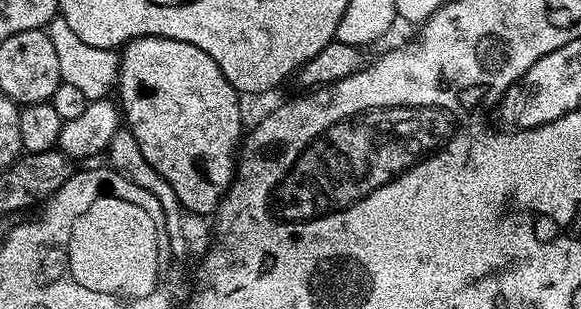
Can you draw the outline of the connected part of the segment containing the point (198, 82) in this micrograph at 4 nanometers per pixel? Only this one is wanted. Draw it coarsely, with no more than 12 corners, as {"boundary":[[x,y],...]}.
{"boundary":[[195,45],[120,48],[119,107],[182,208],[233,183],[242,96]]}

